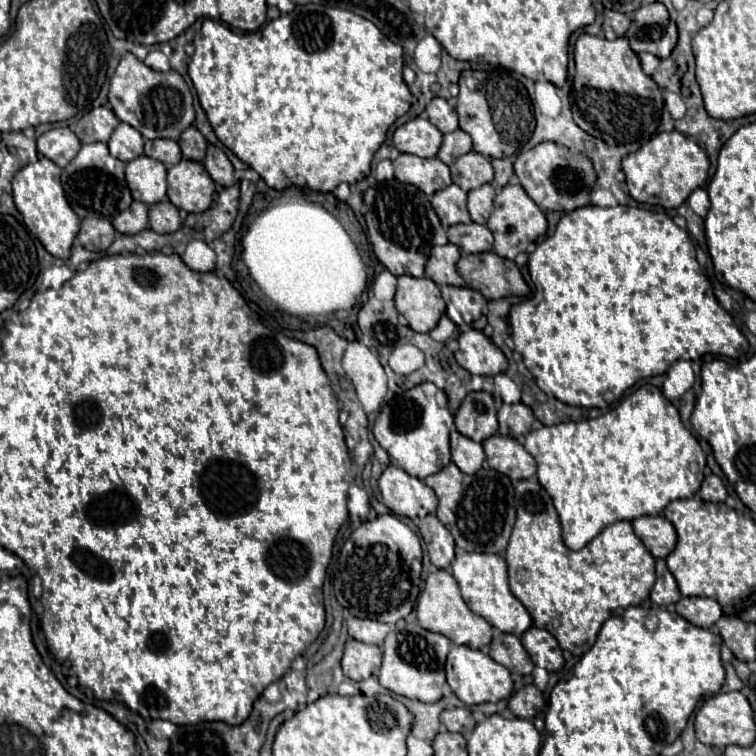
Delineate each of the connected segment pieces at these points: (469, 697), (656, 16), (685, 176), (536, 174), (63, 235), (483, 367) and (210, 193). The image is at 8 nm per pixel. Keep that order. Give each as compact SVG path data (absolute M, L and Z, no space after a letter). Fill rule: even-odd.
M456 645L448 653L446 677L448 677L448 685L452 687L456 697L460 701L464 701L466 705L478 705L478 703L486 703L486 701L496 703L496 701L508 699L512 695L510 671L504 665L496 663L492 657L484 655L482 651L474 651L466 645Z
M662 3L642 5L632 19L632 25L626 33L632 51L652 53L660 59L666 59L678 41L676 23L670 19Z
M680 131L658 133L644 147L622 159L622 169L626 173L626 185L630 195L640 203L662 209L682 205L694 189L704 187L708 179L708 167L710 163L704 149L700 149L696 141L688 139Z
M542 141L530 151L524 151L514 161L514 173L520 179L520 185L532 197L540 209L552 209L570 213L578 207L590 203L590 191L596 185L596 169L584 153L572 153L562 149L552 141Z
M40 155L36 163L30 163L16 173L12 181L12 195L14 195L16 209L22 213L28 231L40 239L40 243L50 255L66 261L70 257L72 243L80 229L80 217L76 217L76 213L66 201L60 173L62 169L54 161Z
M476 329L464 331L458 337L458 351L454 353L460 367L472 375L498 375L508 367L506 355Z
M182 159L168 169L168 197L186 213L202 213L214 199L214 181L202 163Z

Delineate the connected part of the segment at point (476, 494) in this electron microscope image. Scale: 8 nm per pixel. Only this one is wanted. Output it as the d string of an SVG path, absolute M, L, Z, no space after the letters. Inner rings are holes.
M448 463L440 473L424 479L438 495L438 519L450 529L456 545L472 553L504 553L510 531L516 521L514 489L506 475L494 469L480 469L474 475L462 473L454 463Z

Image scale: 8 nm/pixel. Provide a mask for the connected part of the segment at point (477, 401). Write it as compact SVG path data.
M470 391L464 397L454 421L462 435L482 443L498 431L494 397L488 391Z

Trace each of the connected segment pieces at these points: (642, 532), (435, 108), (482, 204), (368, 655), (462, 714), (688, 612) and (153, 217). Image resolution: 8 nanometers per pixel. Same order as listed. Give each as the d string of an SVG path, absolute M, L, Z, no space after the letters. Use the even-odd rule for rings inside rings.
M638 517L632 521L632 525L640 541L654 557L664 559L676 547L676 529L666 517Z
M434 97L426 107L430 123L434 123L442 133L452 133L458 129L458 113L454 107L448 105L446 99Z
M482 185L478 189L468 191L468 211L474 223L486 225L490 213L492 213L492 201L494 201L494 187Z
M356 639L346 641L342 671L352 681L362 681L374 675L382 665L382 649L378 645L368 645Z
M468 707L462 709L448 709L440 713L440 721L444 723L444 727L448 731L458 731L462 735L472 733L472 729L476 727L476 721L472 717L472 711Z
M682 597L676 603L676 613L682 615L692 625L708 629L720 619L722 609L718 601L710 597Z
M160 201L150 207L150 227L156 233L174 233L182 225L178 209L170 201Z

